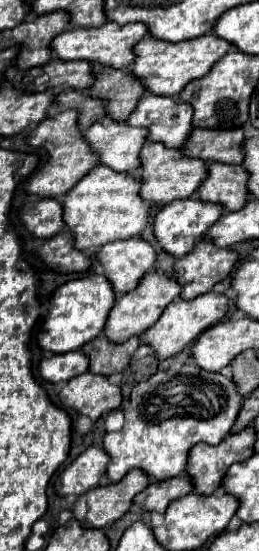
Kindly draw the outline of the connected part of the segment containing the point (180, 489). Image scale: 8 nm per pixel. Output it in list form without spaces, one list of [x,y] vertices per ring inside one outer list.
[[[187,474],[175,476],[175,478],[167,478],[163,482],[151,480],[147,490],[143,490],[135,498],[135,504],[141,504],[151,512],[163,512],[163,510],[167,510],[171,500],[187,496],[191,492],[193,492],[193,486],[191,486],[191,480],[187,478]]]

